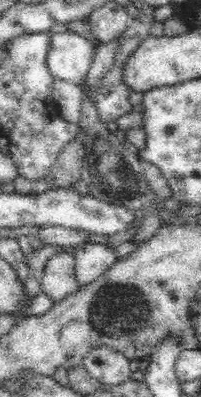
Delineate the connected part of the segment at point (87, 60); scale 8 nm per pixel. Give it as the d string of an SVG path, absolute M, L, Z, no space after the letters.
M71 27L65 32L48 31L46 65L55 79L80 84L94 58L93 45Z

